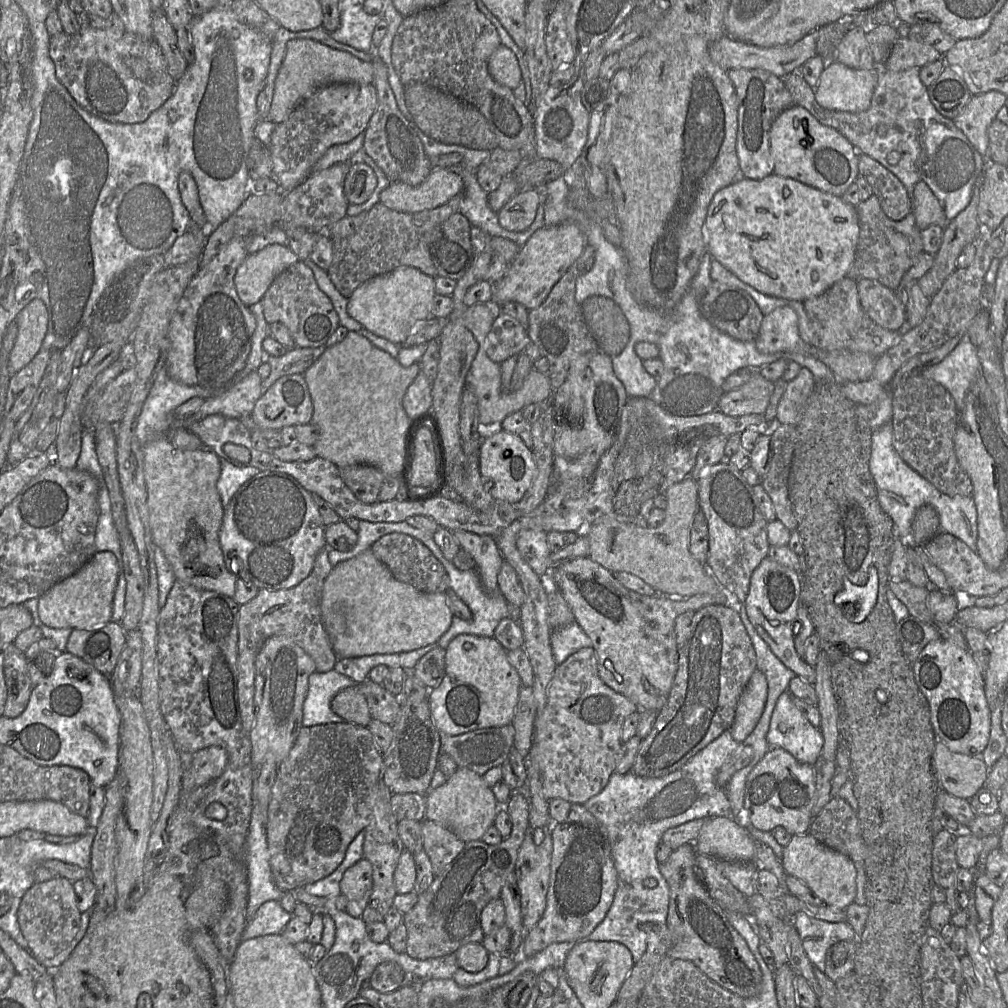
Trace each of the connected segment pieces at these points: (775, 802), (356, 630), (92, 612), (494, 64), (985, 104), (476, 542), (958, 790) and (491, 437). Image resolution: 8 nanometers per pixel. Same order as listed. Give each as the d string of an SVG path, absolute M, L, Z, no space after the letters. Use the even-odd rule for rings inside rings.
M771 747L747 777L744 801L746 818L761 831L771 832L781 826L793 836L806 834L813 819L815 788L813 765L798 761L783 748Z
M371 549L333 567L324 582L320 614L338 658L393 654L425 647L439 640L454 616L445 592L424 593L396 580Z
M97 551L78 572L39 597L37 608L40 621L55 629L91 629L110 622L119 571L118 560L113 552Z
M503 44L492 54L488 70L496 82L511 90L518 87L522 80L517 56Z
M998 91L972 95L962 112L952 120L984 158L988 158L988 128L1006 100L1007 96Z
M455 530L452 533L459 546L475 560L475 570L484 587L489 591L499 590L498 574L504 560L495 539L464 530Z
M939 741L935 744L934 764L941 789L967 800L984 788L990 770L982 757L952 752Z
M499 427L485 430L485 437L479 450L479 466L484 483L485 481L490 482L490 495L495 500L511 504L515 504L523 498L537 473L532 450L518 435L506 432Z

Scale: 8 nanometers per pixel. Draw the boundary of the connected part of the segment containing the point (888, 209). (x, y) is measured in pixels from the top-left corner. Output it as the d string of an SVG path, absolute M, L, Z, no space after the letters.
M858 153L858 173L863 175L877 196L883 212L901 220L912 211L912 200L902 182L867 154Z

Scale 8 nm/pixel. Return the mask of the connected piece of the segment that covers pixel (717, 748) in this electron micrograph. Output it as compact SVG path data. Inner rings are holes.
M729 729L700 750L681 768L663 777L644 778L631 771L625 774L613 772L603 790L583 804L606 831L618 875L618 886L613 902L603 921L586 939L619 942L630 950L634 963L642 958L647 948L647 935L642 925L647 922L666 924L668 916L670 889L656 859L656 850L661 837L667 829L691 820L731 816L726 789L716 784L716 775L741 744L733 739Z

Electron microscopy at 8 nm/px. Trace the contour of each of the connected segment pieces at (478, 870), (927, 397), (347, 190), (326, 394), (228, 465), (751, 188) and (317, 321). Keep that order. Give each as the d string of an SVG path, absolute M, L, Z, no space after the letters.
M513 792L503 807L512 820L511 834L500 843L489 845L482 840L467 842L463 850L418 896L414 907L404 914L407 928L406 953L419 960L455 953L468 943L482 943L484 932L481 913L492 900L500 898L506 878L514 873L518 852L529 827L530 801L526 794Z
M922 374L902 381L891 390L891 394L892 442L900 458L944 494L972 496L972 481L960 466L954 450L959 410L951 394L941 384Z
M354 162L344 181L344 194L349 204L362 204L373 194L377 186L374 170L364 162Z
M349 331L341 342L326 348L303 374L313 403L310 423L319 429L319 437L314 444L316 456L334 463L338 468L367 464L389 476L398 477L405 463L413 422L403 408L403 397L420 370L419 363L413 363L409 367L401 366L397 359L353 331Z
M220 458L220 463L221 472L217 481L217 490L226 508L238 489L261 471L250 465L237 466L226 458Z
M777 174L762 179L739 176L718 190L708 206L705 228L707 252L740 280L764 294L801 302L823 293L846 276L859 236L854 206L837 195Z
M302 260L279 274L263 297L264 316L269 324L282 323L291 333L296 347L313 348L326 344L340 326L330 298L320 290L310 267Z

